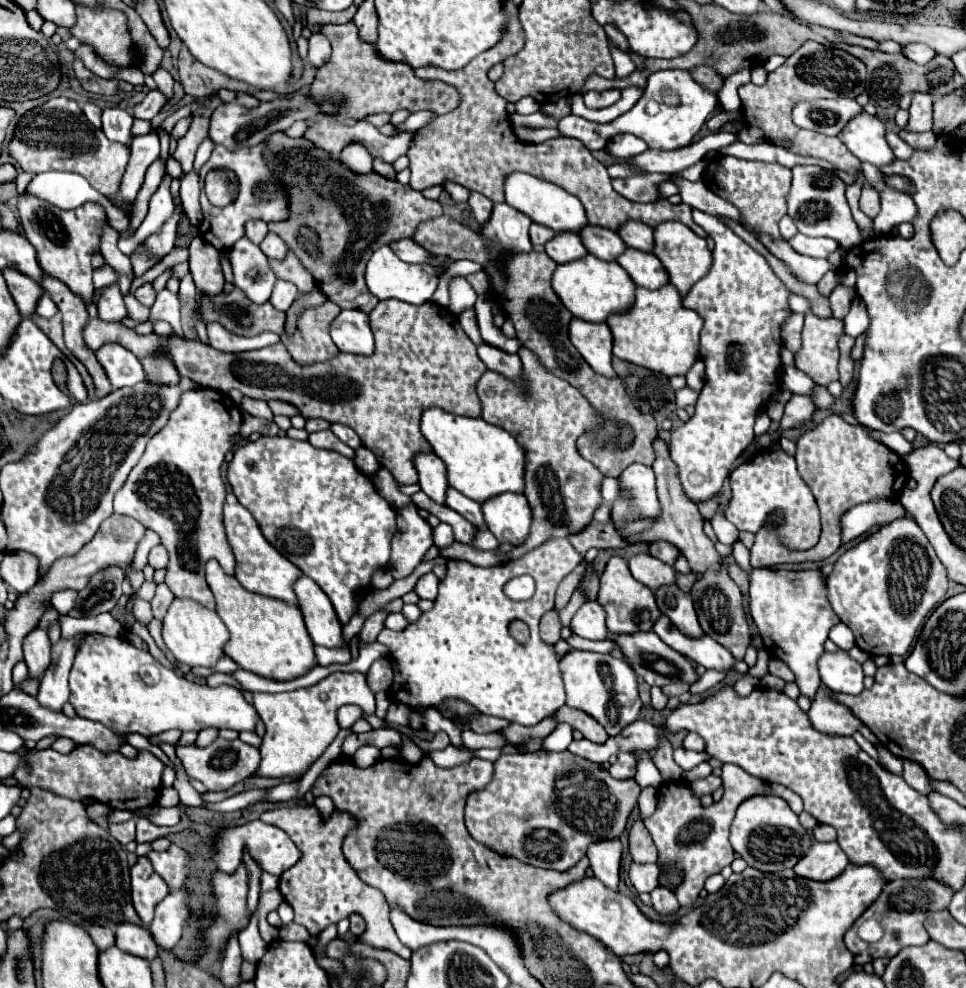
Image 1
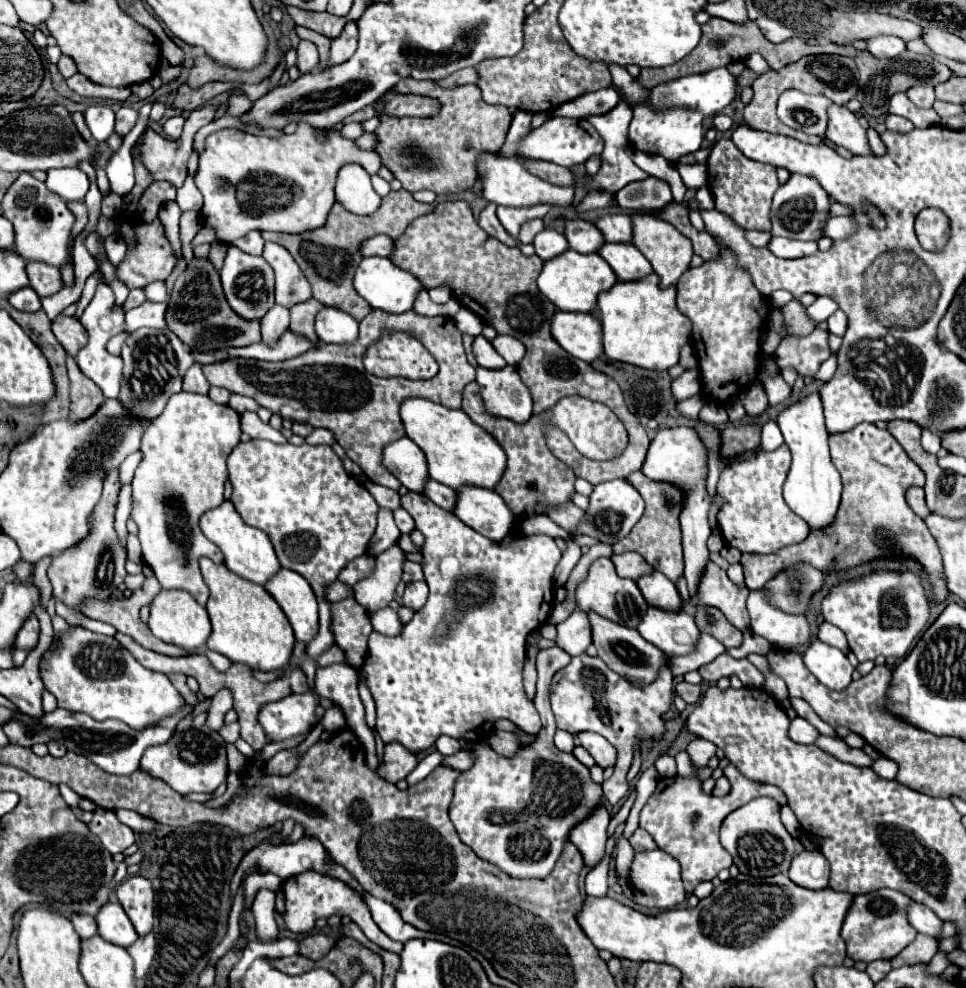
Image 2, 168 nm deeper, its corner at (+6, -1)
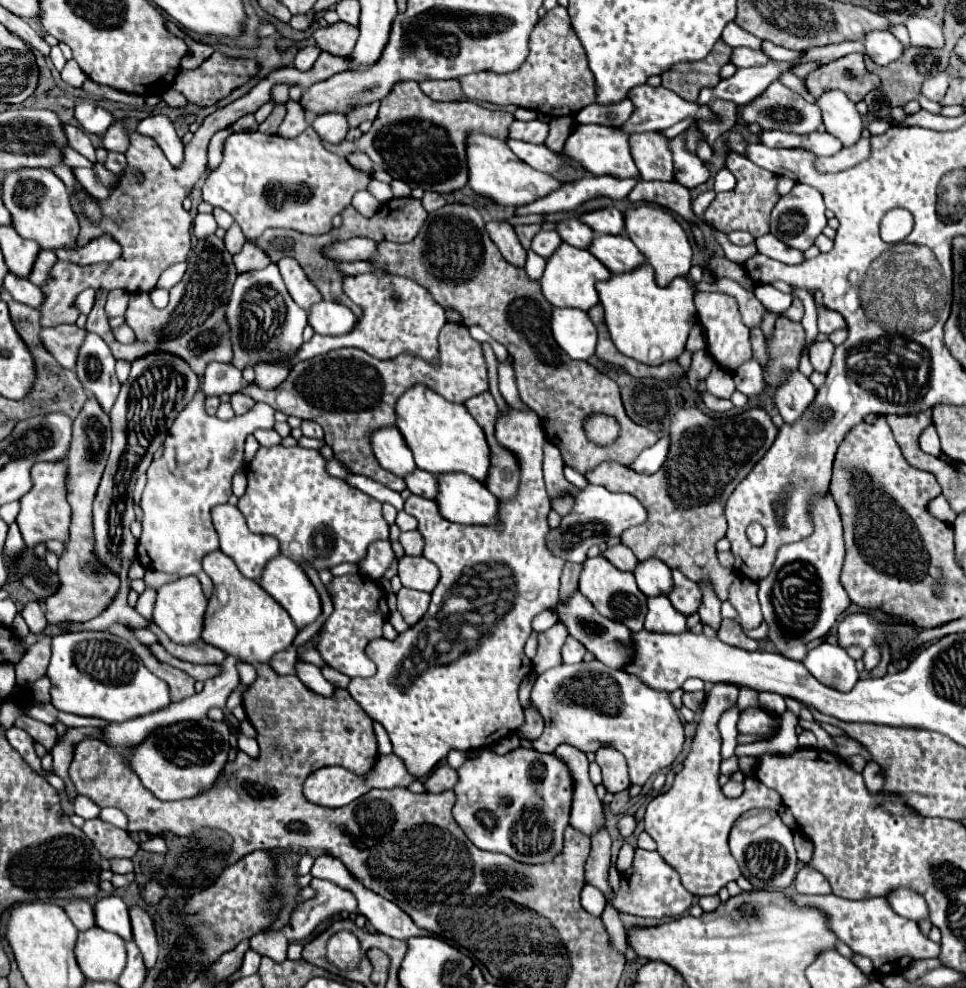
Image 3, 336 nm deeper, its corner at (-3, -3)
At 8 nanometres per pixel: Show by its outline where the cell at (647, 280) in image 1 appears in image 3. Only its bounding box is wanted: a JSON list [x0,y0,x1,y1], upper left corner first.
[589,235,645,275]

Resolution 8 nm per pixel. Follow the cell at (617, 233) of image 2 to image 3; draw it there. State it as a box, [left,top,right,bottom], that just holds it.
[581,207,625,235]

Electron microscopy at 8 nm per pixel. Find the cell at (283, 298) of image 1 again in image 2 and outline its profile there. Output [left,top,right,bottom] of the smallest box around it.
[260,305,290,347]

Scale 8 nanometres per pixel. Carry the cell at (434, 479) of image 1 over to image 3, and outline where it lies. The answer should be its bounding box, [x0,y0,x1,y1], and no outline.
[371,427,417,479]

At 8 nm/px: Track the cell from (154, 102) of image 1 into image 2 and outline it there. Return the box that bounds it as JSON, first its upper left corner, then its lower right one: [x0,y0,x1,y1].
[116,107,138,137]

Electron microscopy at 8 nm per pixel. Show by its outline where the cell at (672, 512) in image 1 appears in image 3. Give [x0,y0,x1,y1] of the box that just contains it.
[727,577,763,629]

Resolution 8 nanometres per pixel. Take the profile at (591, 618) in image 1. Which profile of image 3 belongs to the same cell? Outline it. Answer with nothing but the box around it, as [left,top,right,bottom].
[561,637,587,663]

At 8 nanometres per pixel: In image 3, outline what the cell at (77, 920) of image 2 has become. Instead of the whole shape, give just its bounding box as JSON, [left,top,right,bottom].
[65,901,95,931]

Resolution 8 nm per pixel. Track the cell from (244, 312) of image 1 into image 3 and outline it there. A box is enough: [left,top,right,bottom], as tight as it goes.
[85,235,237,373]

